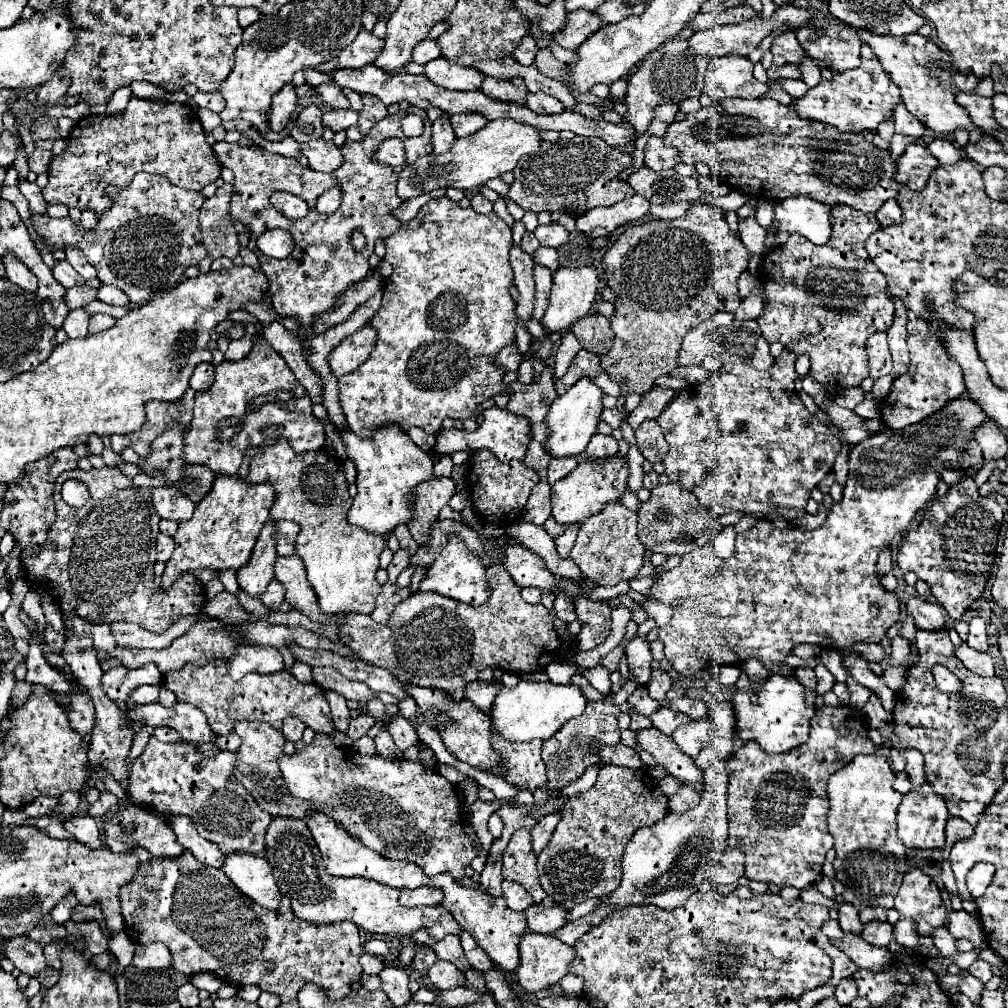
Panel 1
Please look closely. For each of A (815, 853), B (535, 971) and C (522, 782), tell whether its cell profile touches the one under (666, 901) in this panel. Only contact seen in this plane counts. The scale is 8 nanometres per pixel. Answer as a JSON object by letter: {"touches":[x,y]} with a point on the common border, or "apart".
{"A":{"touches":[726,803]},"B":{"touches":[562,941]},"C":"apart"}

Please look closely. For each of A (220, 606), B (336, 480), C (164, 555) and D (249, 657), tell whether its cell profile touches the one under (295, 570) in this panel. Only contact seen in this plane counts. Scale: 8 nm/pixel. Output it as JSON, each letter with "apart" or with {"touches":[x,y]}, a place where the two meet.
{"A":"apart","B":{"touches":[314,589]},"C":"apart","D":"apart"}

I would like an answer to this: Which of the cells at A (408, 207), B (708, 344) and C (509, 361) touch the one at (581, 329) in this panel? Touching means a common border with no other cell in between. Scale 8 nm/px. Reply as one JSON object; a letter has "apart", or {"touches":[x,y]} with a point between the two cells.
{"A":"apart","B":"apart","C":"apart"}

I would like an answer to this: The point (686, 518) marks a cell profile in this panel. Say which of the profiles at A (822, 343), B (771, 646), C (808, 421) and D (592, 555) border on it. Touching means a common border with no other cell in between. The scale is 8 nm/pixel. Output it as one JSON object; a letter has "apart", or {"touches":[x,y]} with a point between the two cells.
{"A":"apart","B":{"touches":[695,548]},"C":{"touches":[696,497]},"D":{"touches":[637,534]}}

